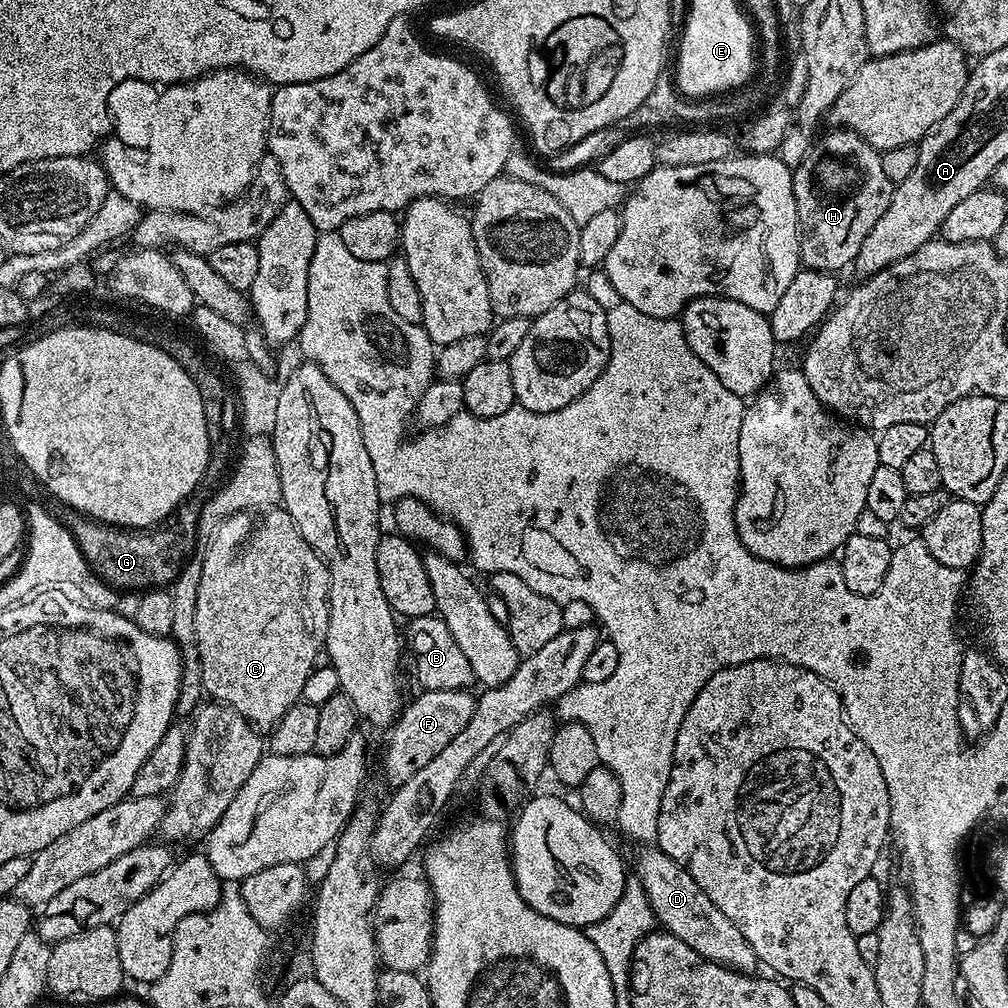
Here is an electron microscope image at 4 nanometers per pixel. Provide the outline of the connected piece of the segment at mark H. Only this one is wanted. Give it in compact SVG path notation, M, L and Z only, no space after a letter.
M828 130L824 137L817 139L809 148L807 154L802 158L802 162L796 167L792 173L792 185L794 186L794 202L796 203L796 222L800 225L800 262L805 269L813 272L827 272L829 274L839 273L839 268L844 268L855 261L858 250L862 250L862 242L866 242L866 234L870 234L870 230L874 230L874 222L878 222L878 218L882 218L882 214L886 214L886 210L890 206L890 198L894 191L894 186L890 182L890 178L886 178L886 174L882 171L882 158L880 152L874 149L864 141L861 136L849 132L847 130Z

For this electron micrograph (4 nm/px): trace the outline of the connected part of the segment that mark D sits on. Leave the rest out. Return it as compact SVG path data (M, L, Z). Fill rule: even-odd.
M644 846L636 856L635 879L639 880L642 890L652 907L652 913L656 916L656 924L674 938L682 938L690 950L716 964L722 964L734 972L752 974L757 971L758 961L754 950L750 950L750 942L742 938L738 926L706 898L702 886L690 878L690 874L684 869L679 860L670 858L659 846Z

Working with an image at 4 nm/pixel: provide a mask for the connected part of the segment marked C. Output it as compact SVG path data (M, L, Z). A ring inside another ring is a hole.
M273 506L261 516L264 517L253 532L253 517L239 512L223 520L207 537L196 603L196 658L200 661L202 686L215 703L242 714L257 730L271 730L282 714L301 699L303 686L317 667L315 658L325 651L328 566L302 538L294 518L284 507Z

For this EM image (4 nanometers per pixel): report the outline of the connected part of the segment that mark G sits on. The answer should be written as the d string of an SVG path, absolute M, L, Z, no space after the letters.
M188 500L168 524L160 524L156 532L112 532L109 527L101 527L101 524L88 524L81 516L72 516L71 512L59 511L58 519L64 525L64 529L76 540L80 555L86 558L86 562L92 568L92 573L99 580L105 580L111 588L125 590L124 588L140 588L139 590L163 589L171 585L172 581L180 575L184 565L188 563L192 552L196 548L196 536L201 535L200 511L204 504L196 504L196 500Z

